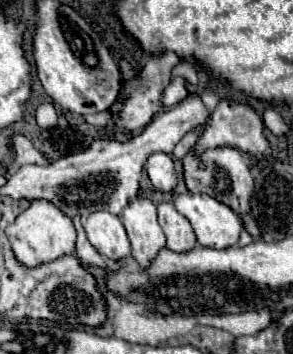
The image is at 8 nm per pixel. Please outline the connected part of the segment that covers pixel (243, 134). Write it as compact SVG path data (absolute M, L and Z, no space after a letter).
M222 101L222 103L218 103L216 111L212 113L208 129L198 137L198 141L192 145L190 151L192 151L196 157L200 157L206 149L214 149L214 147L224 147L224 145L228 145L228 147L234 147L234 149L238 149L238 151L250 153L258 163L262 163L262 161L276 161L276 159L272 157L272 149L270 149L270 145L268 145L268 141L266 141L262 129L264 129L262 119L260 119L250 107L238 105L238 103L230 103L230 101Z

